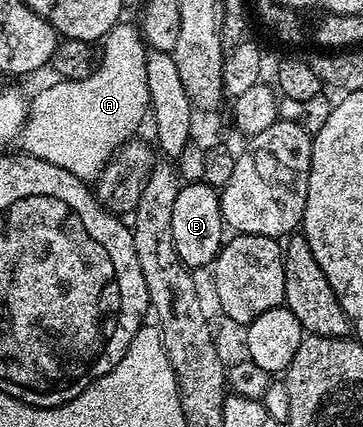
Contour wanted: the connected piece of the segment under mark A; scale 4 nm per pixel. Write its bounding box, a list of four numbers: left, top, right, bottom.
[22,22,150,182]

